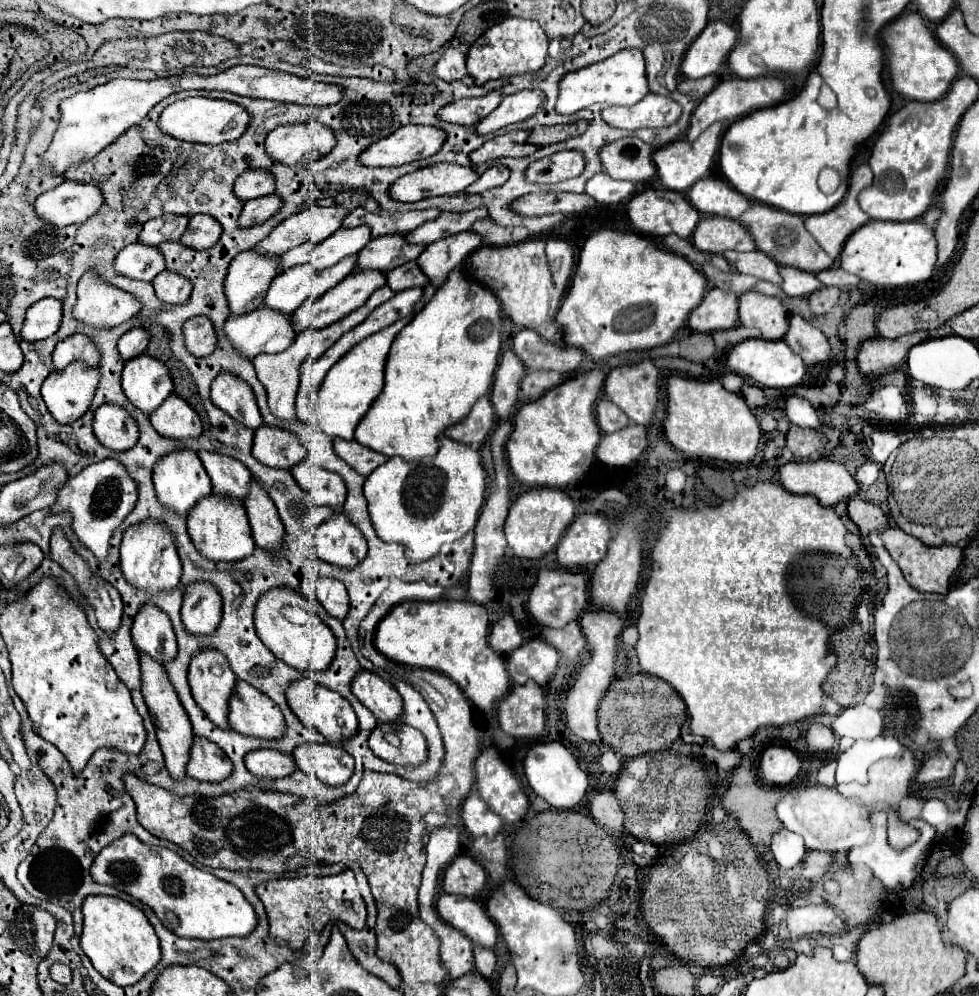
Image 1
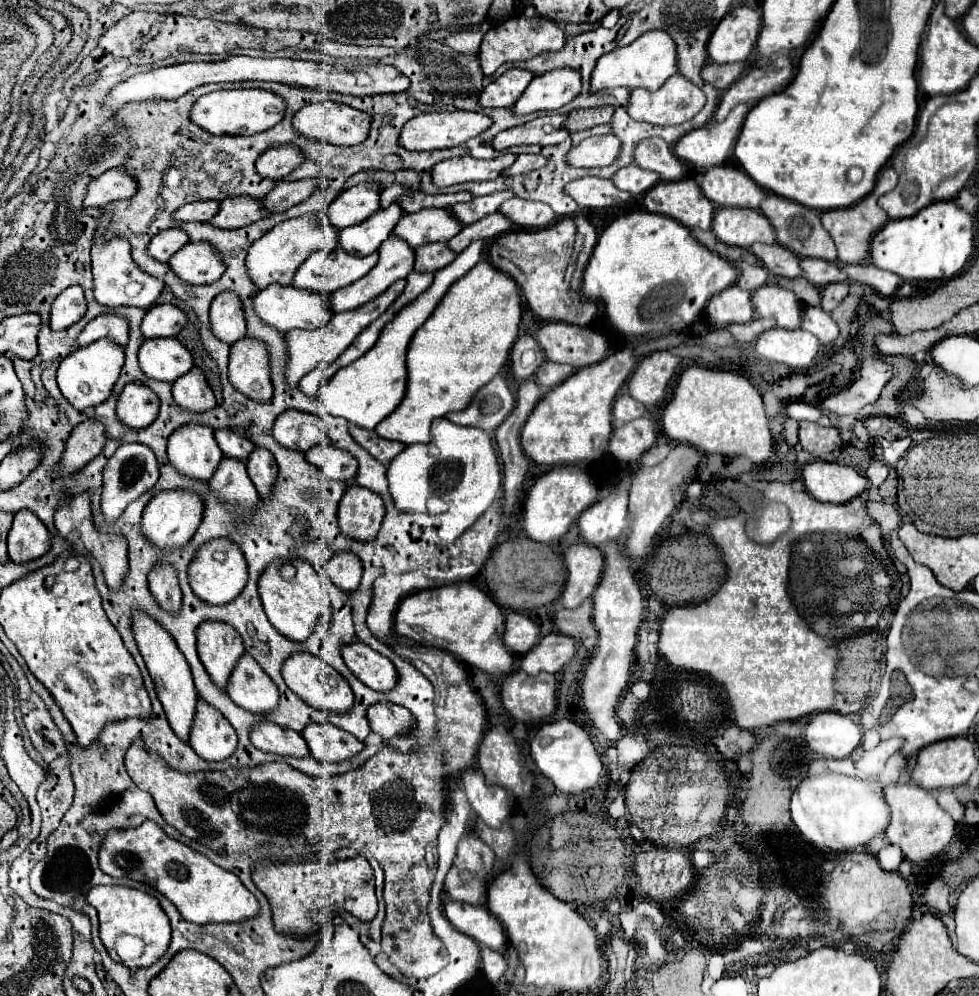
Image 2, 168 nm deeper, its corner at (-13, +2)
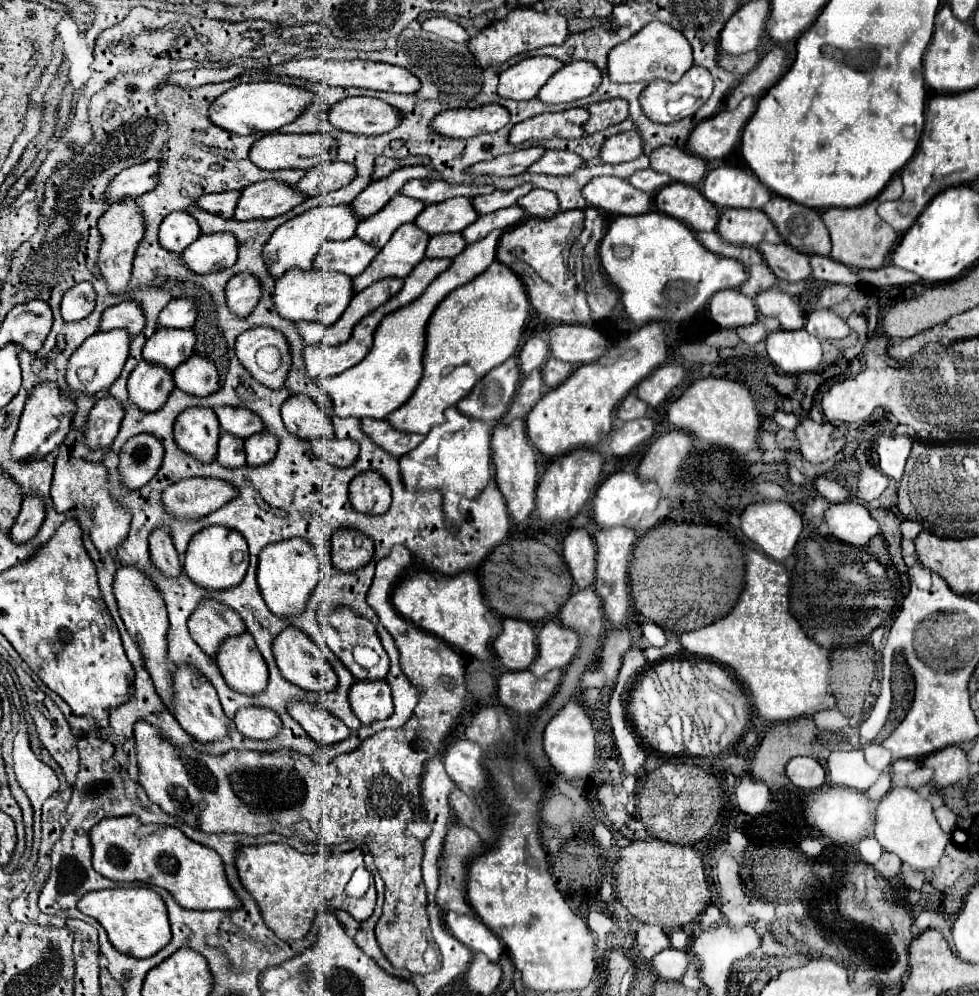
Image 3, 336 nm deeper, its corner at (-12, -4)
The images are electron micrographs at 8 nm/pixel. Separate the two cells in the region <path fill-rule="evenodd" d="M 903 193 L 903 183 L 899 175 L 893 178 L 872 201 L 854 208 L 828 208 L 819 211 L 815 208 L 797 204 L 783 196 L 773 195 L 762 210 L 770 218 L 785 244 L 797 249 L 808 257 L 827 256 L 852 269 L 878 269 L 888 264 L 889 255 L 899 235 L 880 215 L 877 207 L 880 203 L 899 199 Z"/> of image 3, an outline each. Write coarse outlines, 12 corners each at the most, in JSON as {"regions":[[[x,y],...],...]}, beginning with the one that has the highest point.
{"regions":[[[897,174],[872,201],[828,208],[830,257],[855,270],[888,264],[900,236],[880,218]],[[778,195],[762,210],[785,244],[830,257],[821,211]]]}

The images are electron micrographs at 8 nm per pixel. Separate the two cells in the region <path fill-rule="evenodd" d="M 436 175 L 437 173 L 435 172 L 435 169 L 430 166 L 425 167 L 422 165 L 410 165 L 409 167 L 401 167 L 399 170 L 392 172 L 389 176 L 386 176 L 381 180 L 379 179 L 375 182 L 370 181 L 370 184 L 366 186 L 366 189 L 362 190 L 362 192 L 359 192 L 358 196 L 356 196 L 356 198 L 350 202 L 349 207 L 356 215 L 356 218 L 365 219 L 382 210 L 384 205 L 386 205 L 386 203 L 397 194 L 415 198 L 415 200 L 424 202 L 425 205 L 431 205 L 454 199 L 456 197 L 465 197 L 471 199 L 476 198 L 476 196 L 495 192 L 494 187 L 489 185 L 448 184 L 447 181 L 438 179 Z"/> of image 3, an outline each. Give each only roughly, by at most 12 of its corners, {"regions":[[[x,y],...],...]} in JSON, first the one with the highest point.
{"regions":[[[401,167],[370,181],[350,202],[358,219],[382,210],[412,179],[435,177],[432,167]],[[435,177],[412,179],[399,195],[425,205],[495,192],[489,185],[453,185]]]}

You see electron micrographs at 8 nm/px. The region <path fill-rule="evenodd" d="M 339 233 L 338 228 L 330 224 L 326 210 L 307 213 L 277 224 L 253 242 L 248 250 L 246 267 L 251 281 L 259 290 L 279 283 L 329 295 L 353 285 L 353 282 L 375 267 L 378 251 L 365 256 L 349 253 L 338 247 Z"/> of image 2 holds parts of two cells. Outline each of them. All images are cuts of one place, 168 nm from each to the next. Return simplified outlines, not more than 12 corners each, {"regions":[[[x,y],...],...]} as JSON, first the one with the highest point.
{"regions":[[[326,210],[258,238],[246,267],[259,290],[292,285],[317,251],[338,248]],[[317,251],[292,285],[332,295],[368,274],[378,251]]]}

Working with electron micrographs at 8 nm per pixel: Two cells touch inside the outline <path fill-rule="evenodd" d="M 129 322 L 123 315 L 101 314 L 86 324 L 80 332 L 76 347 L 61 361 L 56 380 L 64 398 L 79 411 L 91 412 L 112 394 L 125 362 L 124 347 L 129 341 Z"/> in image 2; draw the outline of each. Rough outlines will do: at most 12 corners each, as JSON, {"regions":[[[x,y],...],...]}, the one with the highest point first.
{"regions":[[[102,313],[86,324],[76,347],[105,337],[126,347],[129,322],[123,315]],[[108,337],[75,347],[61,393],[88,413],[112,394],[125,358]]]}

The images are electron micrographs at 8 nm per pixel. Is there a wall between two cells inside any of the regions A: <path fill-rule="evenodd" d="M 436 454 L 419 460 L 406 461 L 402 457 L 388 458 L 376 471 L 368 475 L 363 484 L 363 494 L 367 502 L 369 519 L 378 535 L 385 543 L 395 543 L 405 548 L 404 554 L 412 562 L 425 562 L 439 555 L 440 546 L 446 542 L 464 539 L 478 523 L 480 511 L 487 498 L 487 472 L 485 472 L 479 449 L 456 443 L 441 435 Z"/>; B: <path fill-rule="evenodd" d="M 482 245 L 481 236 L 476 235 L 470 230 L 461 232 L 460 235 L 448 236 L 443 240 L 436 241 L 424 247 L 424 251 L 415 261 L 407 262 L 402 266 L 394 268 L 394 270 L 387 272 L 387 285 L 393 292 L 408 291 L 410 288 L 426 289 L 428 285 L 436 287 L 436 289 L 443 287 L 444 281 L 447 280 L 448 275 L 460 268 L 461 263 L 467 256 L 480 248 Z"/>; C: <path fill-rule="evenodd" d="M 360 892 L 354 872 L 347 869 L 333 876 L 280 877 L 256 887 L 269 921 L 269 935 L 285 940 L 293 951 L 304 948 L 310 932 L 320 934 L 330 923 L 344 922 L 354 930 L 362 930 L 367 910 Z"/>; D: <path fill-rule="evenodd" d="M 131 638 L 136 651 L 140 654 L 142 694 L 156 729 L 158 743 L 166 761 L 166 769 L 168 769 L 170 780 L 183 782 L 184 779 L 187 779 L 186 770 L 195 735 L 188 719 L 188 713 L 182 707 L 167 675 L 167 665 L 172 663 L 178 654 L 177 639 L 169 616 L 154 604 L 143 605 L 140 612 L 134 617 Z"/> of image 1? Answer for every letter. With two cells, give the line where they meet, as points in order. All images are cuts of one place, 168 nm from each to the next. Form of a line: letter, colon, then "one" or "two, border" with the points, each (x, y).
A: one
B: two, border (415, 261), (420, 271), (428, 279), (429, 284)
C: one
D: two, border (140, 654), (146, 654), (165, 668)

